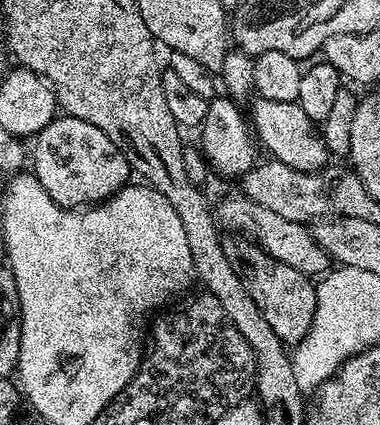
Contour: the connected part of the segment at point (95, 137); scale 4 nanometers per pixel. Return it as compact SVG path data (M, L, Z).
M57 116L50 124L46 124L46 128L42 128L40 134L35 135L35 142L36 147L30 150L31 162L33 160L31 169L42 188L46 188L48 195L60 206L84 208L89 204L106 202L123 186L129 185L131 178L128 177L134 173L129 155L121 147L116 146L114 140L110 140L110 136L102 132L102 128L94 128L94 124L86 120Z

